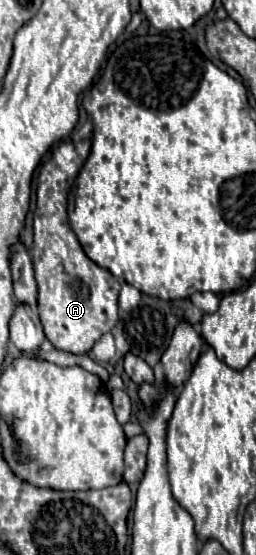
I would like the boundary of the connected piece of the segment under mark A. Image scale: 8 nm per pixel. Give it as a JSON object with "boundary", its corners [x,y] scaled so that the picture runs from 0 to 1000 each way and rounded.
{"boundary":[[[250,252],[211,267],[203,285],[172,294],[148,314],[148,357],[129,393],[129,440],[125,472],[133,472],[133,494],[148,508],[148,562],[172,587],[180,609],[227,627],[281,638],[336,638],[359,631],[375,613],[445,591],[461,580],[461,526],[469,512],[461,505],[383,476],[367,476],[320,450],[305,429],[289,425],[273,404],[266,404],[266,350],[313,310],[313,303],[344,285],[355,270],[352,252]]]}

